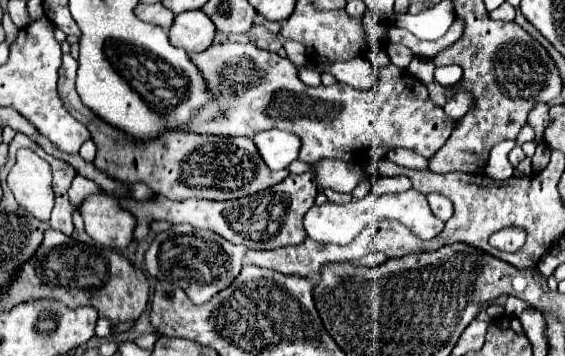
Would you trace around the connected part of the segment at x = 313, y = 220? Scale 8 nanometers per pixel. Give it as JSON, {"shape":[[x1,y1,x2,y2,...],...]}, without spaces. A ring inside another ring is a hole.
{"shape":[[408,190,408,192,402,192,402,194,384,194,384,196,378,196,378,198,374,194,368,194,362,200,350,200,346,204,326,202,322,206,312,206,304,216,304,230,316,242,350,244,360,234,362,228,376,224,378,220,402,222,422,240,432,240,444,228,444,222,432,214,426,196,416,192,416,190]]}

